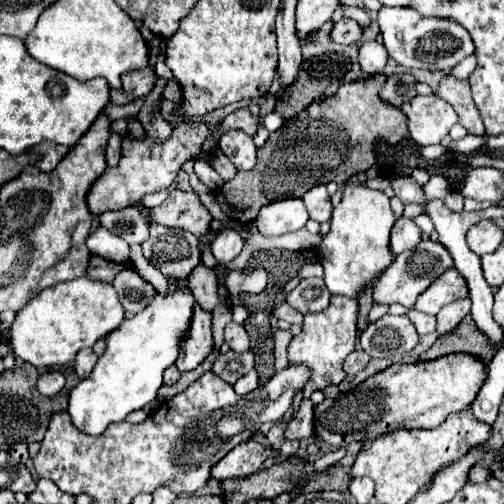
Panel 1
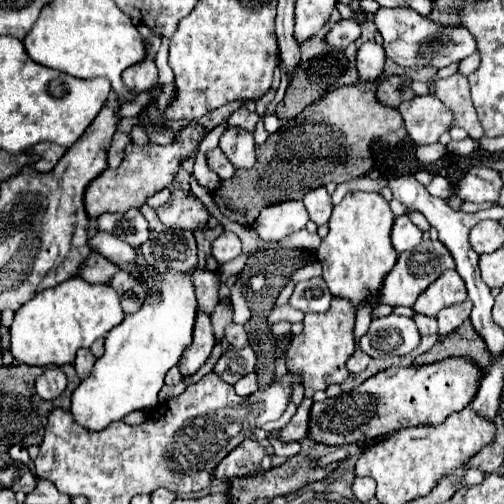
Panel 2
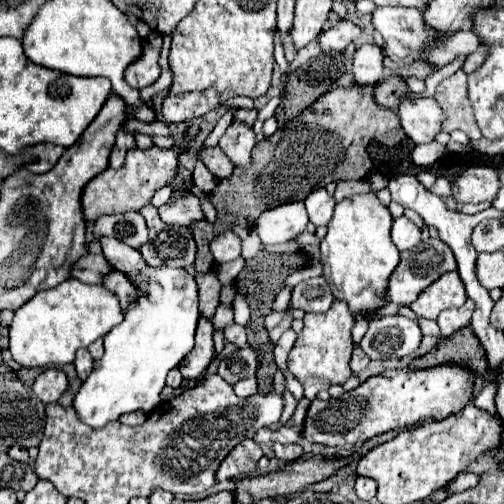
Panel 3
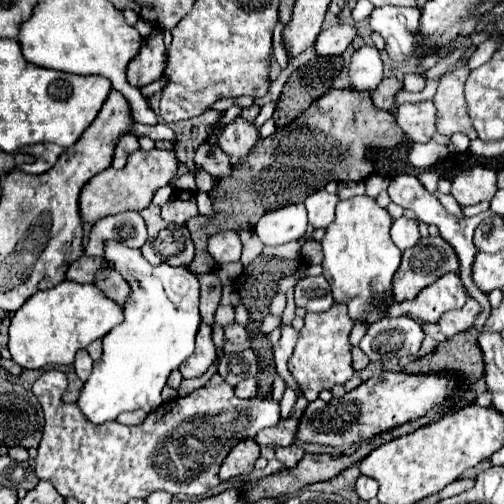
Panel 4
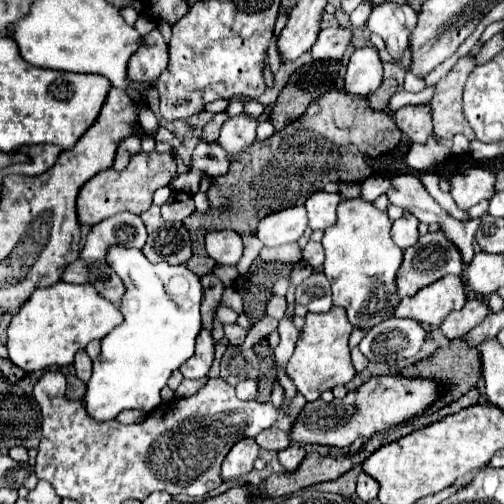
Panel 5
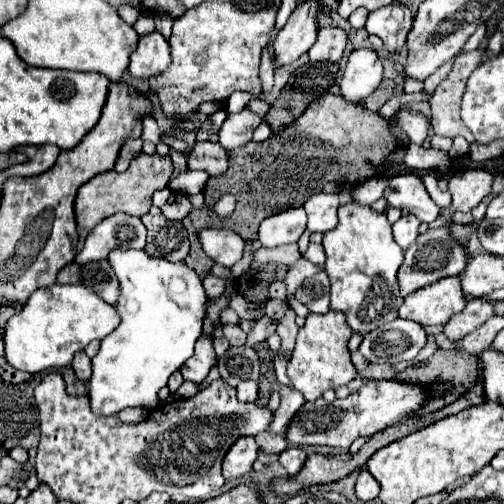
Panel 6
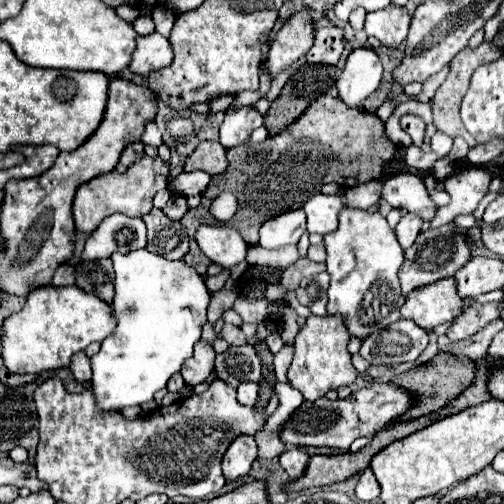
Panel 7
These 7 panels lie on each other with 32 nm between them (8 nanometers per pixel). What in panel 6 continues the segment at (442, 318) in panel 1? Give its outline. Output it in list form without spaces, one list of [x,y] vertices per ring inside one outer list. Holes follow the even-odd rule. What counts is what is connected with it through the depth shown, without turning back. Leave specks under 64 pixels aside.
[[[472,298],[460,314],[456,314],[456,316],[450,318],[450,322],[444,326],[444,334],[446,334],[452,342],[462,340],[464,336],[468,336],[468,334],[474,332],[476,328],[480,328],[480,324],[484,324],[484,322],[490,320],[492,316],[496,316],[494,304],[482,302],[480,298]]]

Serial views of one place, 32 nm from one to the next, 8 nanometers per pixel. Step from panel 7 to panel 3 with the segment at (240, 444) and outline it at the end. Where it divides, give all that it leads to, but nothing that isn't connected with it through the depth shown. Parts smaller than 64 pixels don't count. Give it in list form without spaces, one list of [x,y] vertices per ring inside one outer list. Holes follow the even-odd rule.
[[[254,440],[240,442],[220,464],[216,478],[218,480],[230,480],[230,478],[242,478],[250,476],[256,468],[256,462],[262,458],[262,450]]]

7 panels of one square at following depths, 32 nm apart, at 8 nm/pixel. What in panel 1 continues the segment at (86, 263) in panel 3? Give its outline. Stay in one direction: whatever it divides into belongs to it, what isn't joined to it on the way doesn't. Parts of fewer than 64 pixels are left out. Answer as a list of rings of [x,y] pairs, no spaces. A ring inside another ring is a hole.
[[[92,254],[90,256],[90,264],[86,268],[86,278],[100,280],[100,282],[112,282],[118,272],[120,272],[120,264],[104,260],[102,256]]]

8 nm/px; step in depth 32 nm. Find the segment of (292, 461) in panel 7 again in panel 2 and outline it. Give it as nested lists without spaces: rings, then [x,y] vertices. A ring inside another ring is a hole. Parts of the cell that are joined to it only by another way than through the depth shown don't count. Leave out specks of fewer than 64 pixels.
[[[270,440],[270,444],[274,446],[274,454],[278,458],[292,458],[296,454],[300,454],[300,444],[298,442],[290,442],[290,444],[284,444],[280,440]]]

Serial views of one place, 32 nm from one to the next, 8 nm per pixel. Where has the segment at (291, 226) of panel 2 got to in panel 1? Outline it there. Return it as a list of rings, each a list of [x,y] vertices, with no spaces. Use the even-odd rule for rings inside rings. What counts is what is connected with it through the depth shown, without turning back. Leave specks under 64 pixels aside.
[[[300,198],[272,202],[272,204],[264,206],[256,218],[256,226],[258,226],[260,234],[268,236],[268,238],[296,232],[296,230],[304,228],[306,222],[308,222],[308,212]]]

